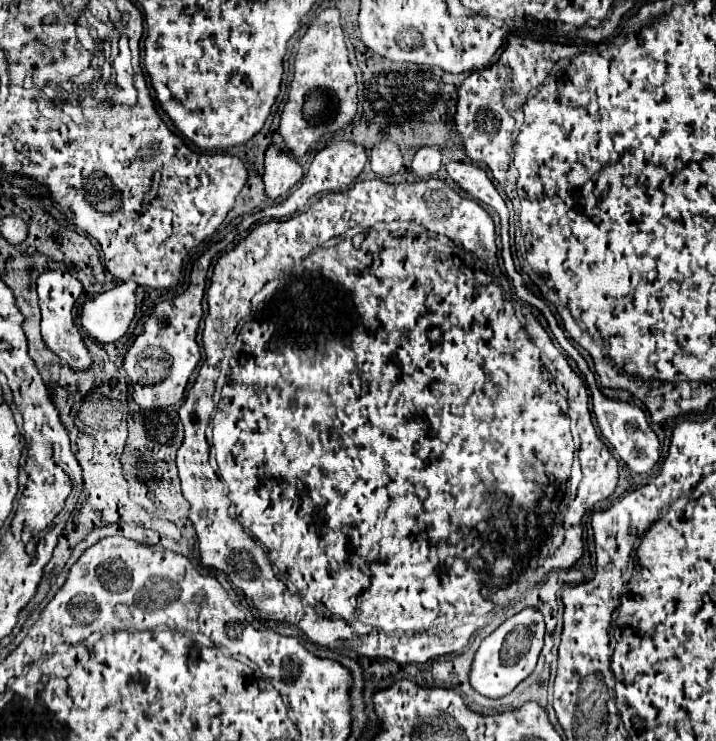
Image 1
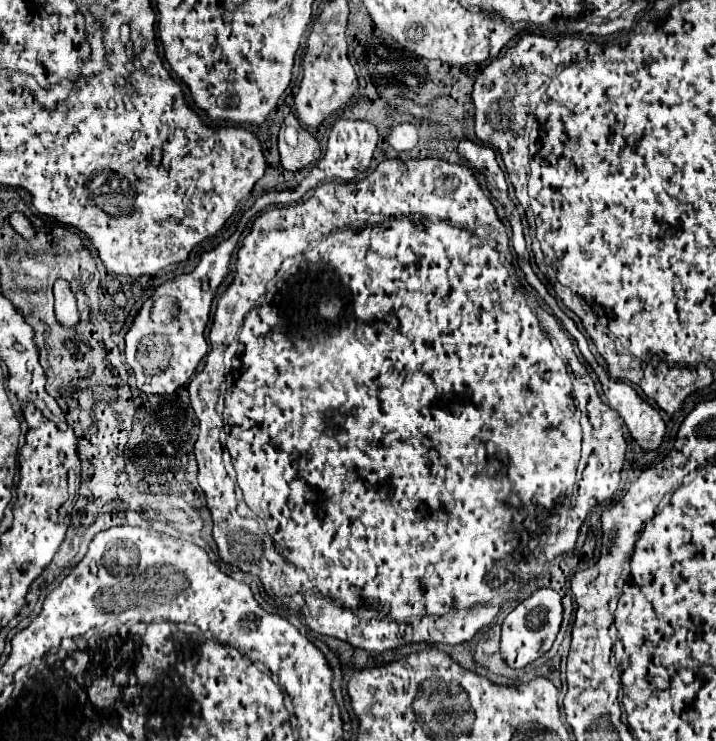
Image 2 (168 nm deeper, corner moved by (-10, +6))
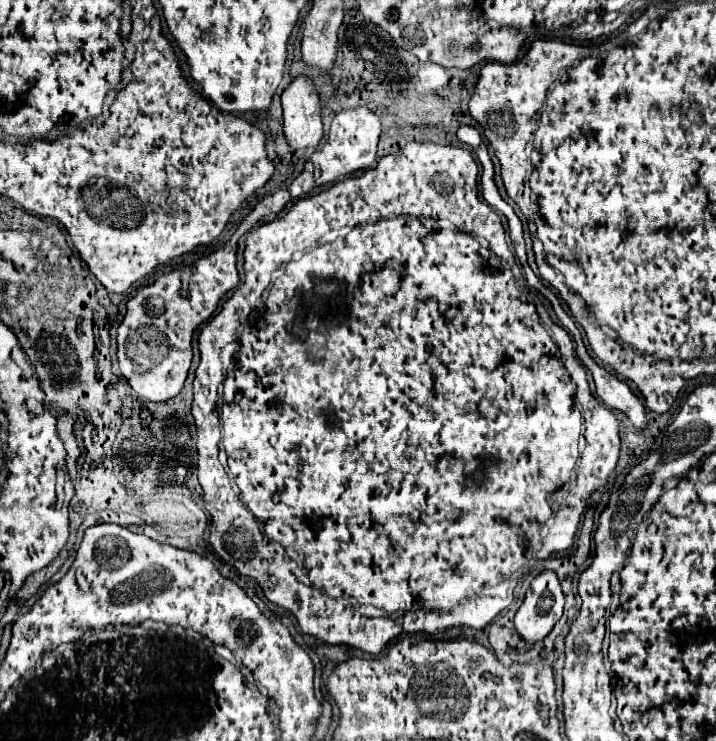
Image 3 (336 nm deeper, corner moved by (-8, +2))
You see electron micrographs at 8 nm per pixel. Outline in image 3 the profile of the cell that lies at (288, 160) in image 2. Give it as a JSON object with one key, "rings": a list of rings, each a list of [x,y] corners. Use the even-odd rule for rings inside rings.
{"rings":[[[296,77],[282,93],[284,137],[298,151],[304,147],[316,149],[322,139],[320,97],[308,77]]]}

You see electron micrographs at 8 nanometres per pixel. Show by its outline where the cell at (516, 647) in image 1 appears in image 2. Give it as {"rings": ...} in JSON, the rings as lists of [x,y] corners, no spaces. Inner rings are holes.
{"rings":[[[542,587],[534,591],[528,599],[524,599],[506,619],[502,625],[502,643],[500,643],[500,655],[502,659],[514,667],[522,669],[526,663],[536,661],[542,657],[554,643],[558,629],[562,623],[562,597],[550,587]]]}

